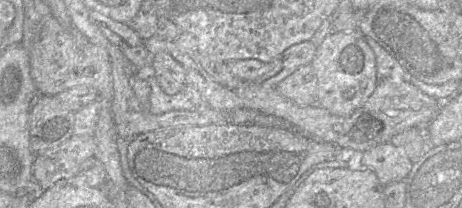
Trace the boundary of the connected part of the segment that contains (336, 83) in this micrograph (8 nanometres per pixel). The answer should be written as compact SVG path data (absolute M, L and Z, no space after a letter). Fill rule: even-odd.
M358 30L328 34L310 64L318 81L317 104L336 116L347 117L362 108L378 83L375 54Z

